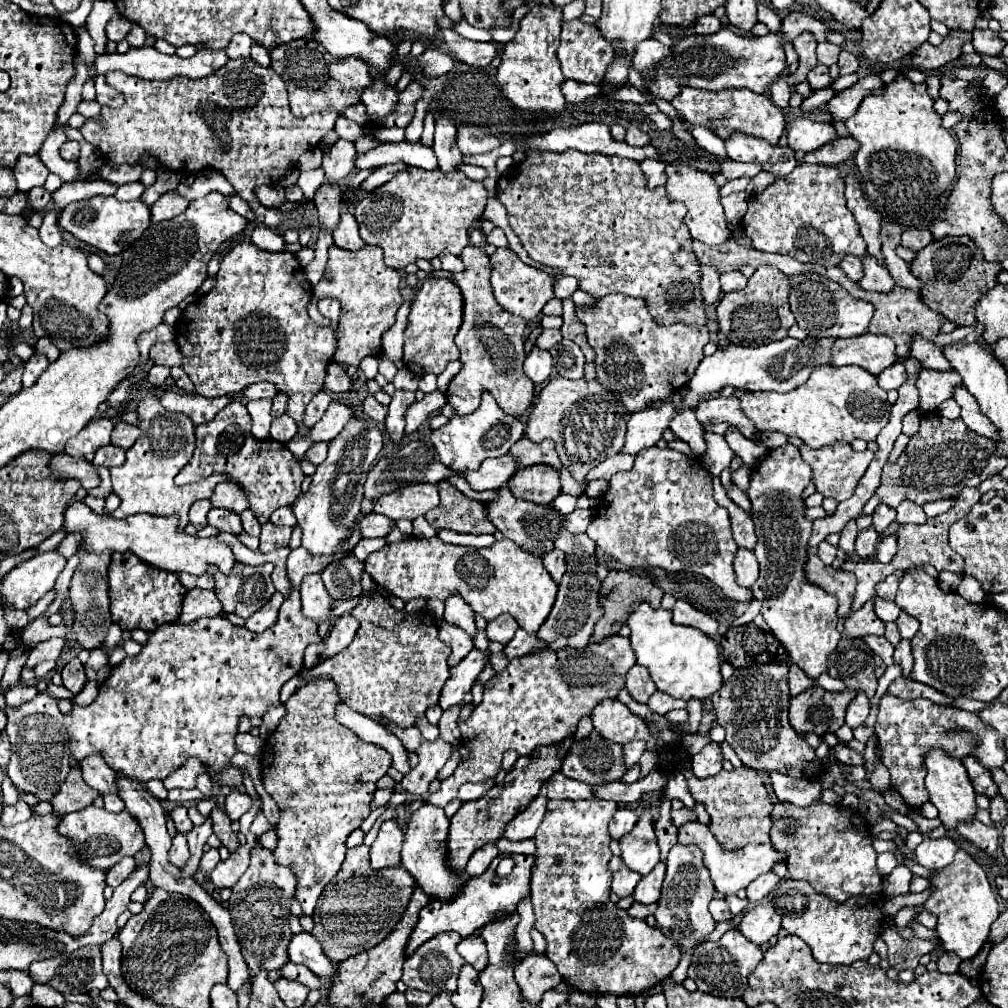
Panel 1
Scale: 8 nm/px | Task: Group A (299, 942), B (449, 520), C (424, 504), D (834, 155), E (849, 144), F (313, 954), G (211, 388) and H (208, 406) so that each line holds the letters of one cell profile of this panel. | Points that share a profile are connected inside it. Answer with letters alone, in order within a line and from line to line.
A F
B
C
D E
G
H

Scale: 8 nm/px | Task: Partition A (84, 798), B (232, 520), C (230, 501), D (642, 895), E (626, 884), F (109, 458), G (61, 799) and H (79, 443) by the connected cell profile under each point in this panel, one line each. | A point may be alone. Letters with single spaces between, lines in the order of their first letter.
A G
B
C
D
E
F
H

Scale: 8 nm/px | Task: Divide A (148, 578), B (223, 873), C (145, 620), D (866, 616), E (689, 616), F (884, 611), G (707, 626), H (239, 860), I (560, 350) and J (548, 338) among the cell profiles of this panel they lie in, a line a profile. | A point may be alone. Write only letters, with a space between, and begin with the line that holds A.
A C
B H
D
E G
F
I
J

